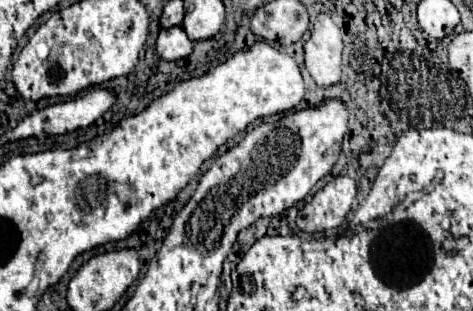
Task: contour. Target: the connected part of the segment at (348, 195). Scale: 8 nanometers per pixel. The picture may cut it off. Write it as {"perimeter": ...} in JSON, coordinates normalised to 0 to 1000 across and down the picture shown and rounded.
{"perimeter":[[[736,566],[702,572],[630,682],[626,695],[630,733],[643,746],[685,746],[719,727],[744,669],[753,611],[757,598],[748,572],[736,572]]]}

